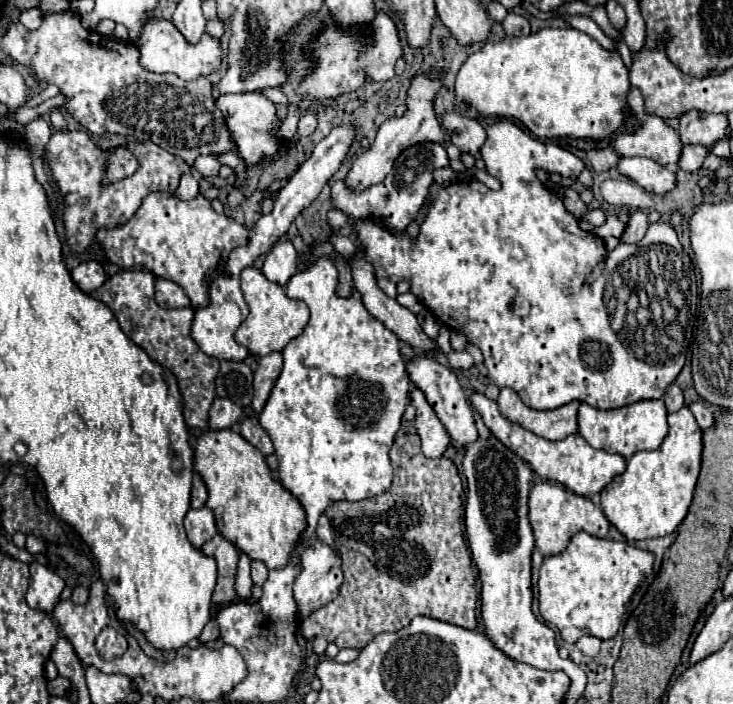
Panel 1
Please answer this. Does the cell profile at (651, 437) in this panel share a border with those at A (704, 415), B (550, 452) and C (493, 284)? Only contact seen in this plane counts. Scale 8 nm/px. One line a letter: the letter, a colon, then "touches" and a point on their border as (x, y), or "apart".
A: apart
B: touches (599, 448)
C: touches (619, 406)

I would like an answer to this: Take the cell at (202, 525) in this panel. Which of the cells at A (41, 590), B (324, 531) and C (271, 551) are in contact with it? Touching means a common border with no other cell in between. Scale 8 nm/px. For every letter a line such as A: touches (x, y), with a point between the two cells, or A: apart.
A: apart
B: apart
C: touches (213, 515)

